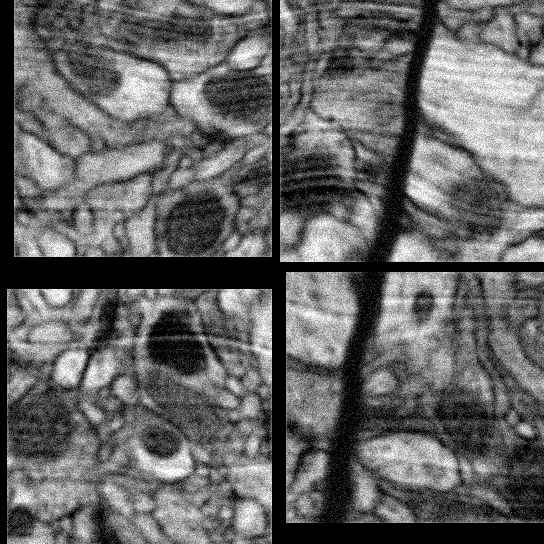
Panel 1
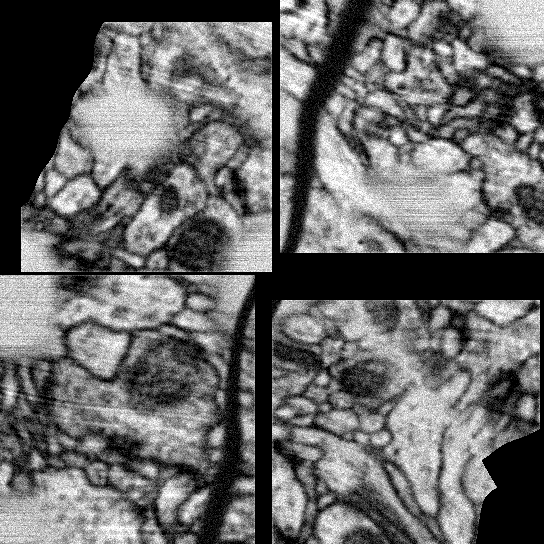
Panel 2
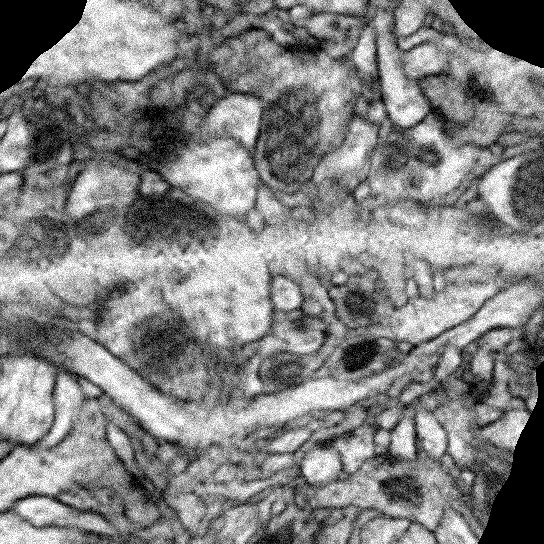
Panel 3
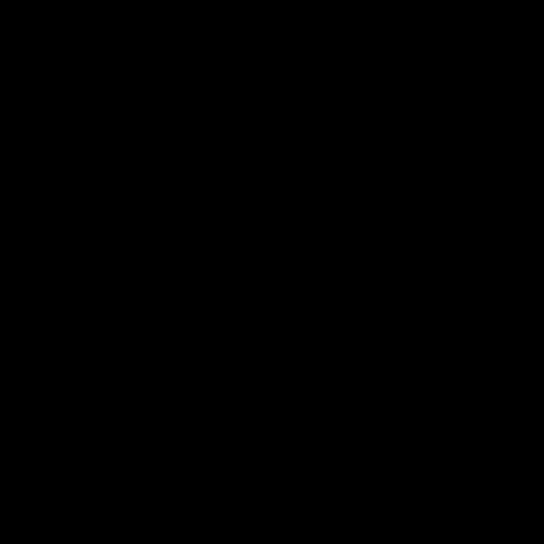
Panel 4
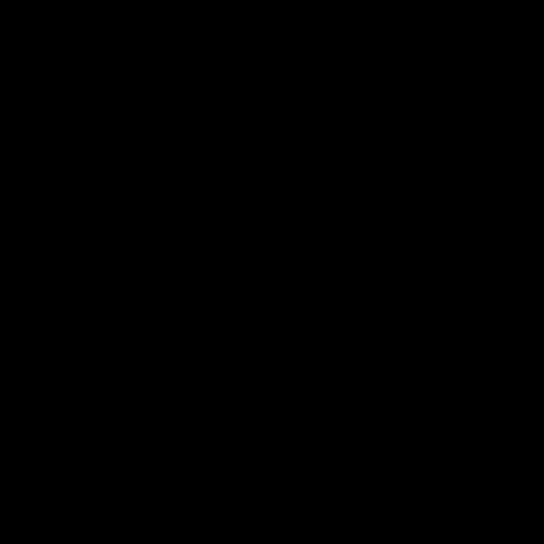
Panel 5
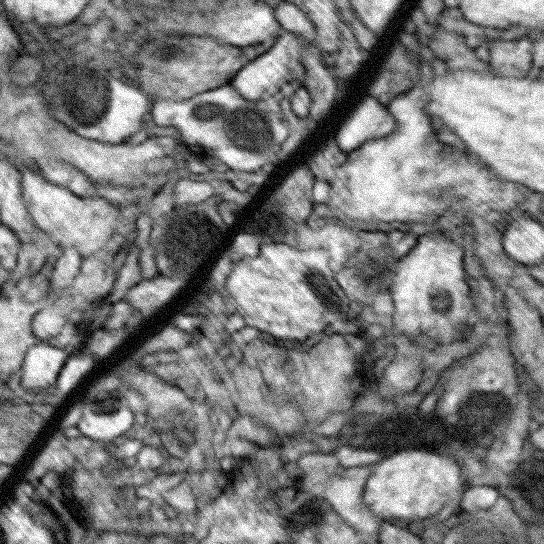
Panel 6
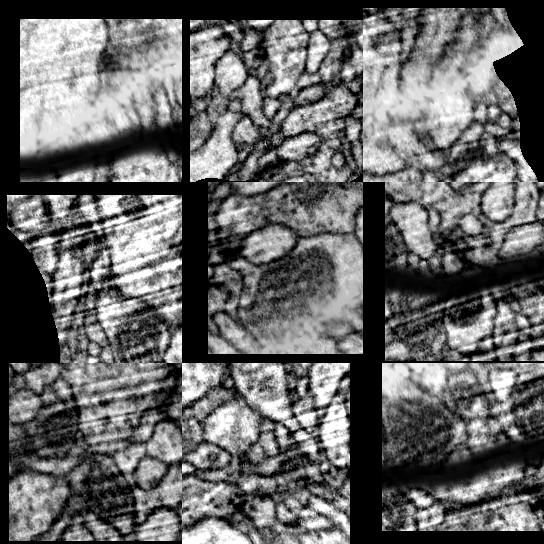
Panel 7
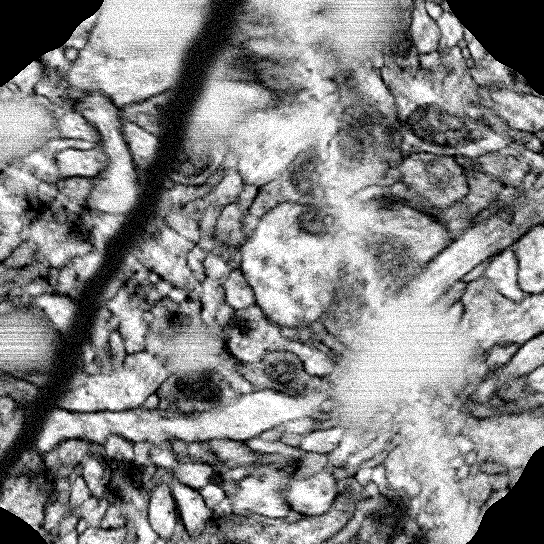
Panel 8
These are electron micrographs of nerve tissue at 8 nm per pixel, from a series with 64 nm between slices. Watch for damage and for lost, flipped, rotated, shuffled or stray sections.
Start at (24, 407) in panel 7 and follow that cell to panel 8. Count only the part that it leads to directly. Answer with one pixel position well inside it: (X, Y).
(438, 177)

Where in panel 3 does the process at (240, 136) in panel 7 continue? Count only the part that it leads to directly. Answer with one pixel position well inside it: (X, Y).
(191, 511)

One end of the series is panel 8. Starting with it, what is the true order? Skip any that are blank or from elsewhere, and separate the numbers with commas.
8, 3, 2, 6, 1, 7

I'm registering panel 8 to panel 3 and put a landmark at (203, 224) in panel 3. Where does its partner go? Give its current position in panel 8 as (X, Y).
(311, 168)

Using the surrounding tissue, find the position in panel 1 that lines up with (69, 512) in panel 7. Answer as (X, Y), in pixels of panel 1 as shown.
(364, 471)

